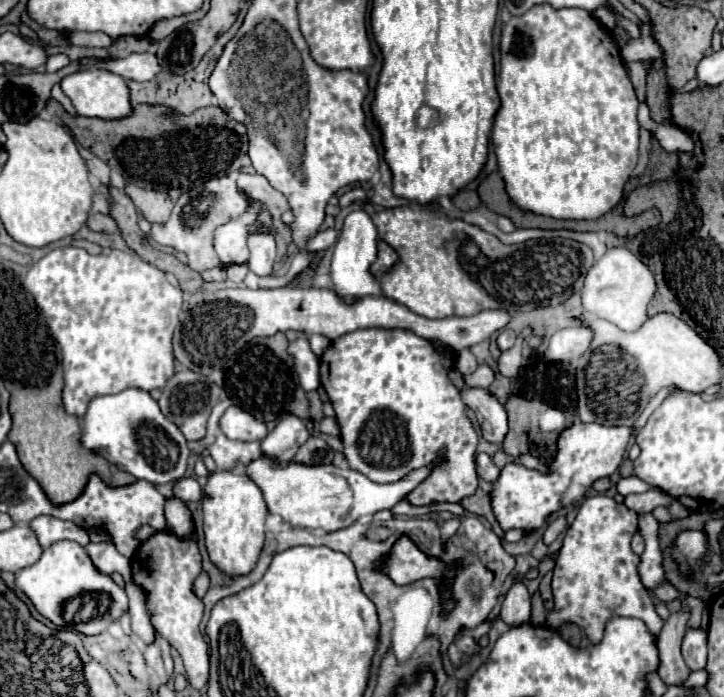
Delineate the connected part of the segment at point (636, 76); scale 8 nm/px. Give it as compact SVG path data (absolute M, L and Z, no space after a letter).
M648 62L646 64L628 64L628 76L634 84L634 90L636 90L636 96L640 100L646 98L646 74L648 74Z

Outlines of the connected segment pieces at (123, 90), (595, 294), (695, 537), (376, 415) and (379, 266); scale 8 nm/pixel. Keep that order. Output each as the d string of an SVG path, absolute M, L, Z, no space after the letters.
M88 68L76 74L66 76L60 82L64 94L72 100L76 112L86 118L102 118L102 120L122 120L132 114L132 104L130 104L130 88L126 80L114 72L102 70L102 68Z
M612 248L586 272L582 286L582 306L586 312L608 320L622 330L638 330L638 326L642 326L642 322L648 318L646 308L654 296L654 290L656 282L648 266L644 266L628 248Z
M682 532L676 540L676 548L688 560L700 560L706 554L706 538L700 532Z
M356 330L336 338L320 358L320 380L334 406L340 440L344 446L346 462L352 470L362 472L372 482L396 482L402 474L434 460L434 454L446 446L446 466L438 466L430 478L408 502L426 506L430 502L462 502L478 488L478 474L474 466L474 452L478 436L466 416L458 388L446 378L446 370L454 366L454 352L438 352L430 340L424 340L408 330Z
M378 242L378 260L374 262L374 274L386 272L390 266L394 266L398 262L398 254L386 244L386 242Z

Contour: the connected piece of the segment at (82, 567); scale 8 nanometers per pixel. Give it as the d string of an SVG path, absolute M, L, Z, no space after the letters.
M60 540L48 546L40 560L16 574L16 586L30 598L34 608L58 628L78 630L82 634L100 634L106 624L118 620L128 610L124 588L112 582L110 576L98 574L84 548L70 540Z

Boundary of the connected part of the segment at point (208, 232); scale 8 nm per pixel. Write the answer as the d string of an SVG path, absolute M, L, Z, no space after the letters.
M228 176L214 178L198 188L192 188L190 192L186 192L186 196L182 194L182 198L174 206L168 224L152 224L150 236L162 246L170 246L178 252L184 252L188 256L188 266L196 272L204 272L222 264L218 262L218 256L214 254L214 246L212 246L216 226L226 222L226 218L236 218L238 214L242 214L246 206L248 206L248 198L238 190L232 178Z

